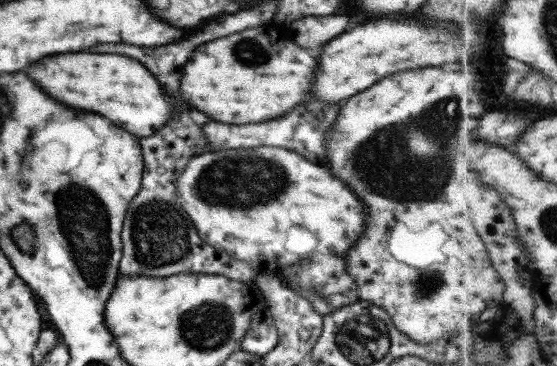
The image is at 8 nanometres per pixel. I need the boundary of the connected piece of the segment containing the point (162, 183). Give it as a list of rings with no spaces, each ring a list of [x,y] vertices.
[[[175,110],[175,114],[163,124],[157,127],[148,137],[138,137],[138,143],[142,154],[144,171],[141,175],[140,187],[137,194],[130,200],[120,230],[122,253],[118,263],[118,276],[145,276],[153,278],[167,278],[175,274],[199,273],[219,274],[231,281],[252,281],[258,270],[243,261],[237,261],[227,252],[217,250],[203,242],[194,229],[193,223],[188,218],[185,210],[178,205],[176,200],[176,182],[179,173],[185,168],[187,161],[195,155],[207,152],[204,136],[200,128],[197,128],[189,114],[185,110]]]

